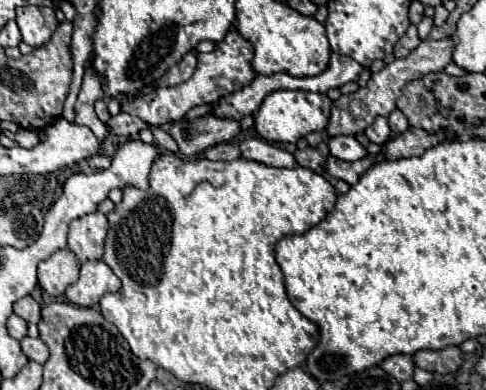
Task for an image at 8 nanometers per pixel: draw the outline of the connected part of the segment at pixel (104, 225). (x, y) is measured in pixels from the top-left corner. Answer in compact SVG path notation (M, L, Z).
M102 212L86 214L70 224L68 246L80 262L100 260L104 254L106 232L108 232L108 218Z

